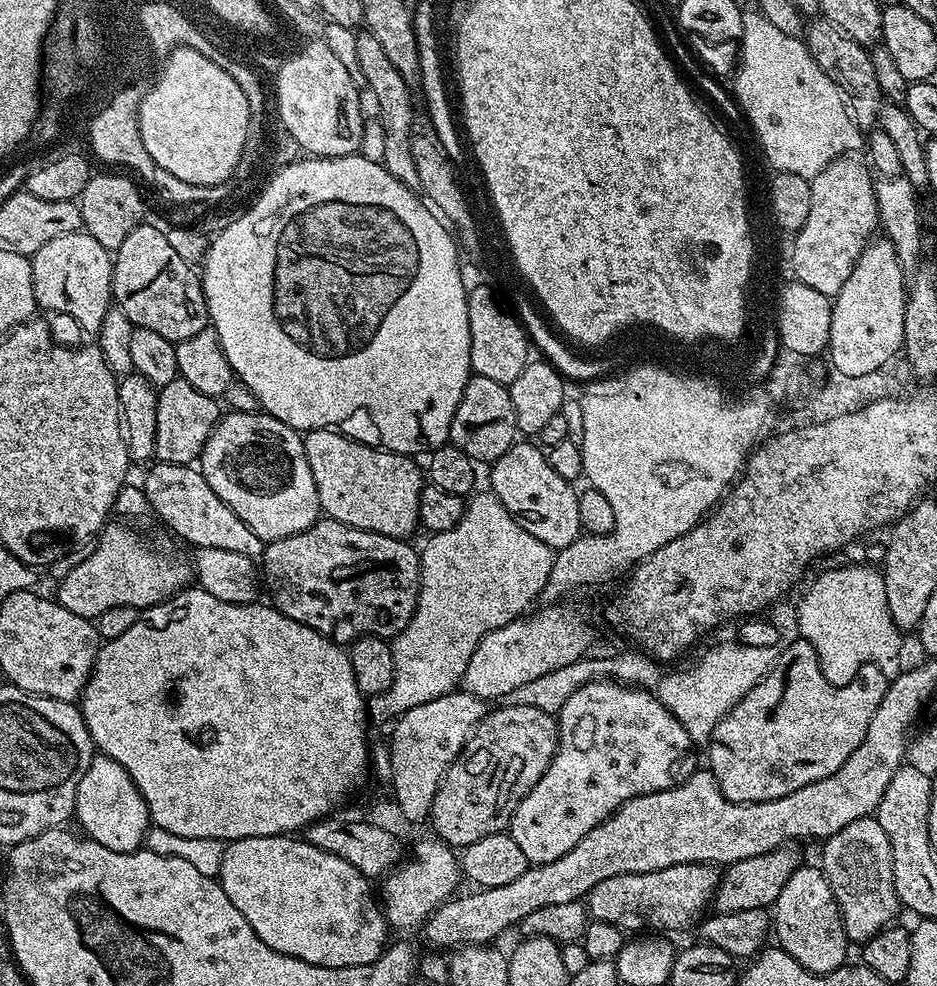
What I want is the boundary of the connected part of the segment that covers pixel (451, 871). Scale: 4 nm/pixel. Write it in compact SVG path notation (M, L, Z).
M431 839L418 841L412 848L412 861L408 865L405 863L403 866L393 868L383 877L382 911L385 920L393 929L416 927L419 929L445 900L453 899L457 891L456 879L459 881L462 876L457 853L443 840Z

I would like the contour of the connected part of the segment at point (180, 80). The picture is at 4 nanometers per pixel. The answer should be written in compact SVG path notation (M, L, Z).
M175 47L163 61L160 77L156 80L156 85L149 87L144 93L144 97L140 101L140 130L142 143L146 146L146 151L150 154L150 158L156 163L157 167L170 171L177 178L182 178L182 181L201 184L202 186L220 186L223 180L231 181L235 167L239 164L239 155L242 154L242 148L247 140L247 134L250 131L250 111L247 104L247 98L242 94L242 90L238 88L238 82L234 82L230 74L221 66L216 65L206 54L199 53L194 48Z

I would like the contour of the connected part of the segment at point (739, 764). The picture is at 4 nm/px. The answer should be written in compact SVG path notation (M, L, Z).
M796 638L785 652L777 655L776 665L767 676L721 718L718 726L714 726L712 738L706 745L707 767L722 794L739 804L770 802L834 774L866 738L870 718L878 711L889 683L890 678L882 674L878 666L867 664L848 684L831 684L822 674L814 646L810 646L808 640Z

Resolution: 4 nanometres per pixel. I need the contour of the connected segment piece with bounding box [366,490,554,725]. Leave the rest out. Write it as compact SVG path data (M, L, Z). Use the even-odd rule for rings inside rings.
M491 491L479 492L467 501L462 518L458 526L454 526L454 530L429 535L428 545L419 549L420 593L416 599L416 609L400 635L391 641L393 684L379 696L367 701L366 711L373 725L384 724L389 719L388 724L412 707L457 691L466 674L470 654L474 654L478 642L482 642L486 634L525 615L529 611L528 607L537 603L540 592L550 578L553 549L538 542L534 534L522 530L522 526L518 526L506 506L502 506L502 502L498 502Z

